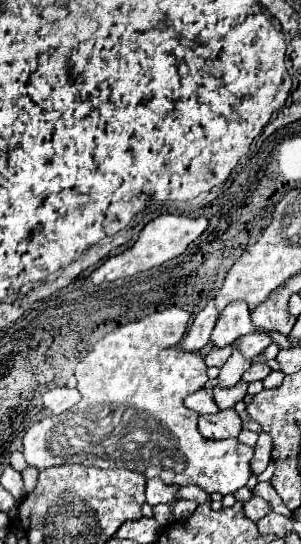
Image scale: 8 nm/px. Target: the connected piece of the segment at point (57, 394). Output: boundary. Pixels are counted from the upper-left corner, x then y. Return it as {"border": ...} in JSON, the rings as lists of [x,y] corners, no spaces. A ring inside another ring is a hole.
{"border":[[[60,386],[60,388],[54,388],[54,390],[48,390],[44,396],[42,396],[42,404],[44,408],[50,412],[50,416],[56,416],[56,414],[62,414],[66,410],[70,410],[74,404],[80,402],[80,392],[76,388],[66,388],[66,386]]]}

